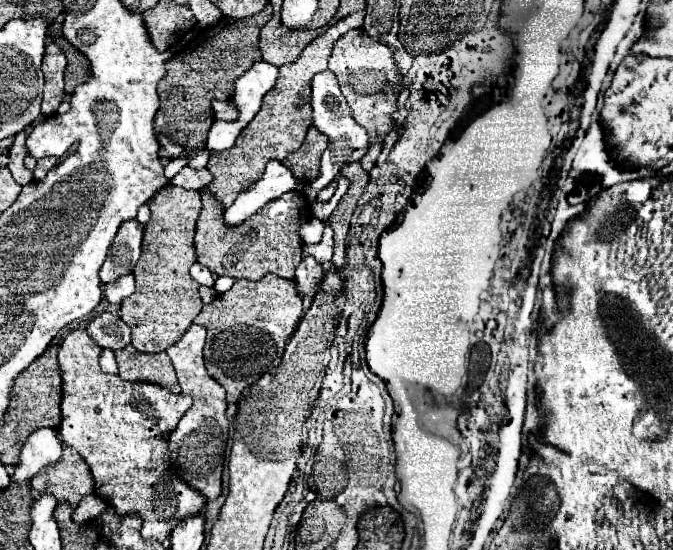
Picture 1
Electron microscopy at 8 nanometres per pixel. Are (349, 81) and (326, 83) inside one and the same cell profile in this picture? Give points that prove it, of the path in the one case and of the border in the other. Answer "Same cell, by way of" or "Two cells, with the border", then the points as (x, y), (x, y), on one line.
Two cells, with the border (327, 69), (336, 75), (352, 116), (368, 132), (371, 145)

